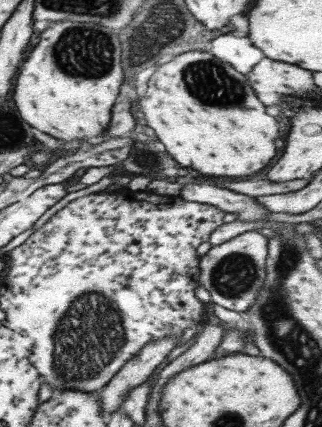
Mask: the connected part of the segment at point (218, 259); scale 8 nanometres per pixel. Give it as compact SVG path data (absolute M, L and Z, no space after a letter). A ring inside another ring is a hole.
M258 231L243 232L222 245L212 247L205 256L199 258L200 285L210 292L211 301L215 305L242 315L254 305L260 289L264 286L268 242L269 239Z

